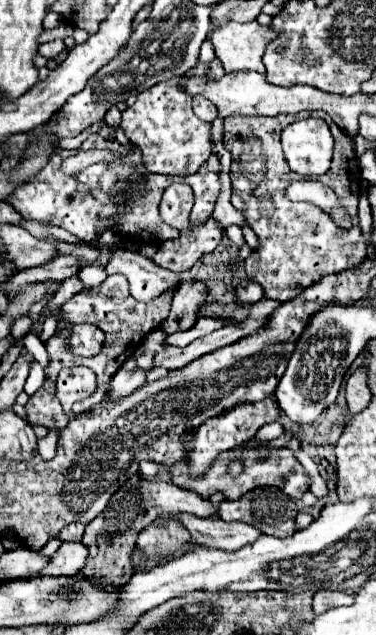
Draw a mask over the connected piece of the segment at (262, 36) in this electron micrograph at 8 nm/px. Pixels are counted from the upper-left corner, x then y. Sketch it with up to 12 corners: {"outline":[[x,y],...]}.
{"outline":[[227,22],[209,40],[225,72],[265,74],[265,46],[279,34]]}

